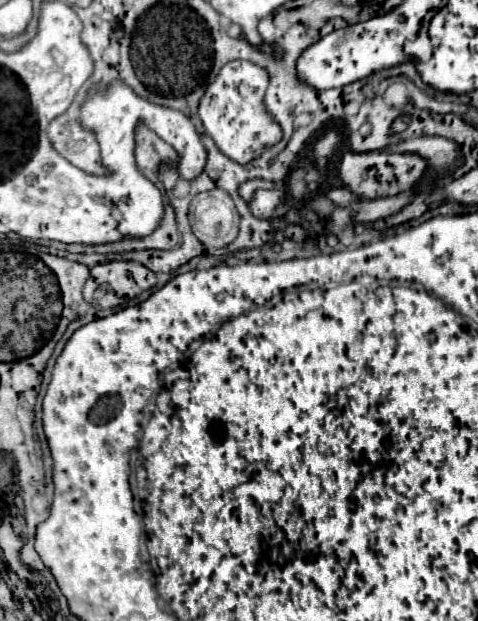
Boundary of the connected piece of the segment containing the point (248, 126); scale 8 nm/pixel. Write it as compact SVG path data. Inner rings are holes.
M247 60L225 64L217 80L207 88L199 104L199 116L205 132L215 140L217 148L237 164L247 164L263 154L265 148L281 142L283 136L259 136L259 124L265 124L265 90L269 76L263 68Z

